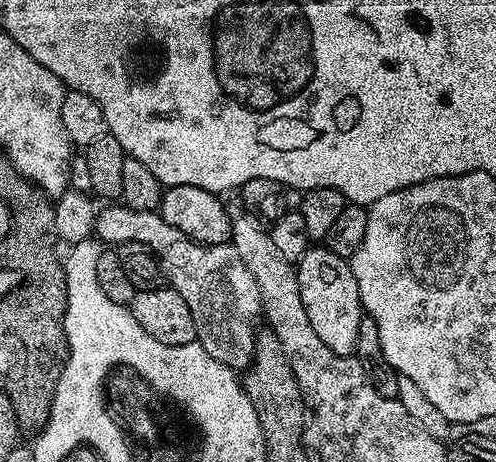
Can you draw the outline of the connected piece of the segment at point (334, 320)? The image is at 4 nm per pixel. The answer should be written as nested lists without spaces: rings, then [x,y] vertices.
[[[311,246],[297,262],[299,285],[301,286],[301,302],[305,306],[305,314],[309,314],[309,323],[313,331],[321,337],[321,342],[333,350],[333,354],[349,356],[357,346],[357,330],[364,318],[361,294],[357,290],[357,278],[353,278],[350,263],[344,257],[330,252],[326,246]]]

